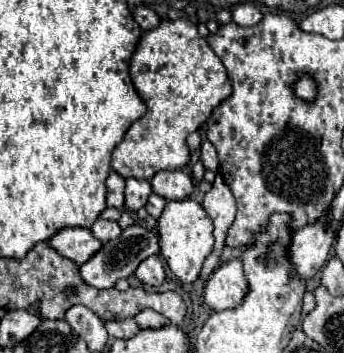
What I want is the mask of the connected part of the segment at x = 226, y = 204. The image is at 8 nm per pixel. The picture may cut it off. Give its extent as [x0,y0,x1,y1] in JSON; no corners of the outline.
[202,175,236,273]

